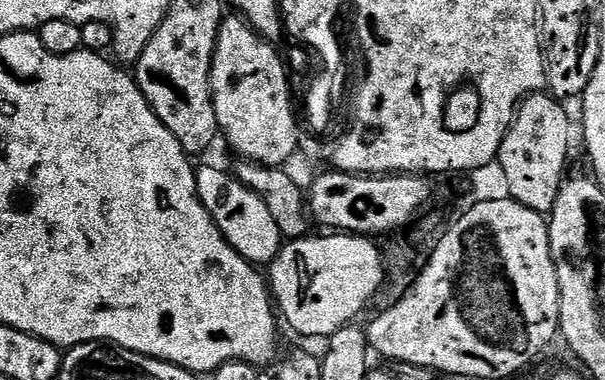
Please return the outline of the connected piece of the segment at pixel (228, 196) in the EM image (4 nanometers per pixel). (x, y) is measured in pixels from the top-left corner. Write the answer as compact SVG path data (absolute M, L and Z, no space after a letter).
M206 166L203 170L197 171L198 175L198 195L208 208L212 220L220 228L220 232L226 237L226 243L229 244L235 252L238 253L244 261L253 264L258 268L269 267L282 252L284 239L278 222L272 217L272 212L268 212L268 204L256 196L243 182L238 181L233 173L217 170L214 166Z

